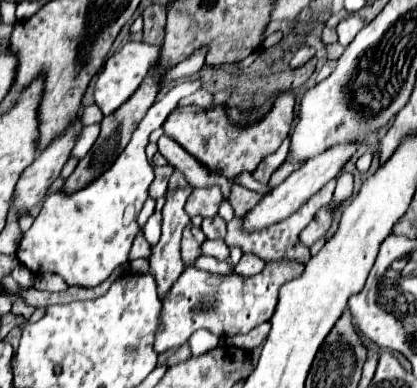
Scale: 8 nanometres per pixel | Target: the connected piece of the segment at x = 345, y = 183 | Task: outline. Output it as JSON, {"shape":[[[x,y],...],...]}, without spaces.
{"shape":[[[343,172],[337,180],[331,202],[328,203],[329,208],[348,200],[353,193],[354,177],[351,173]]]}

